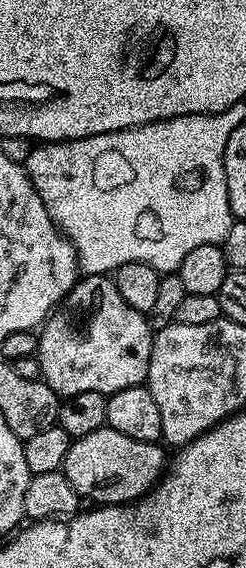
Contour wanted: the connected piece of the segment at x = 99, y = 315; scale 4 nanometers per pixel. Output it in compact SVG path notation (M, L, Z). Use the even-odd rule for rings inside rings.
M90 274L78 277L77 282L71 288L71 292L67 292L67 296L61 299L61 303L57 305L57 309L45 319L43 325L40 327L36 355L41 365L41 377L58 396L68 396L75 392L99 392L108 396L119 392L123 388L140 386L149 376L149 361L151 360L151 352L153 351L154 337L155 334L150 327L148 317L139 313L135 308L131 308L131 304L127 304L127 300L123 300L123 296L119 296L119 288L112 277L103 274Z

